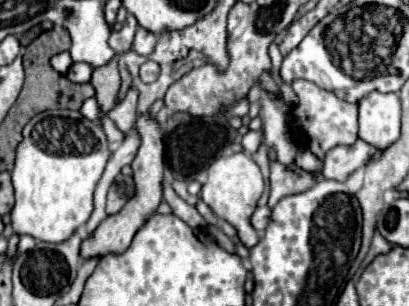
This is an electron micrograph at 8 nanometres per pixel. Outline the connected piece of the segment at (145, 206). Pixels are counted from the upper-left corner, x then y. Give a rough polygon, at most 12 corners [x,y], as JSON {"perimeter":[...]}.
{"perimeter":[[137,118],[141,148],[131,164],[135,198],[81,242],[83,260],[125,252],[157,210],[163,132]]}

